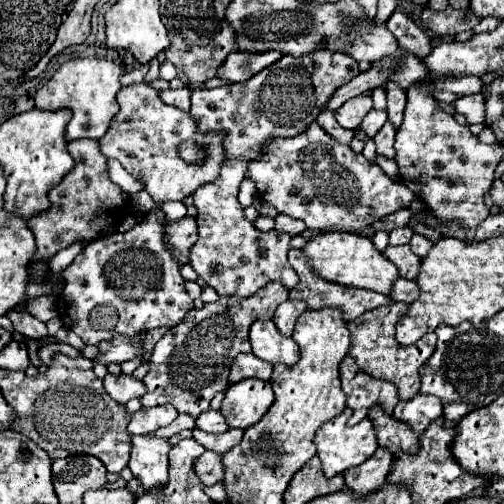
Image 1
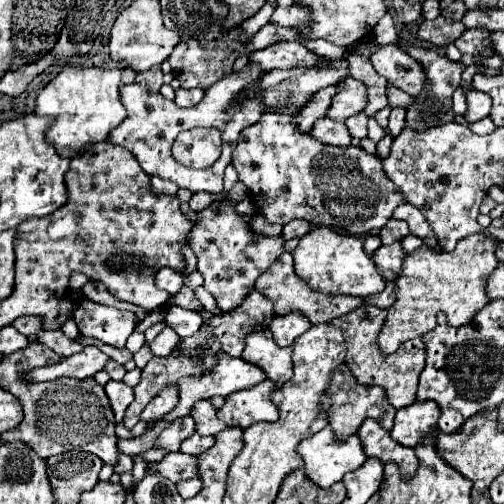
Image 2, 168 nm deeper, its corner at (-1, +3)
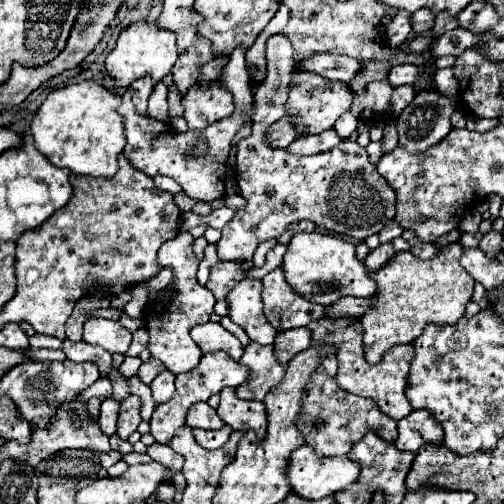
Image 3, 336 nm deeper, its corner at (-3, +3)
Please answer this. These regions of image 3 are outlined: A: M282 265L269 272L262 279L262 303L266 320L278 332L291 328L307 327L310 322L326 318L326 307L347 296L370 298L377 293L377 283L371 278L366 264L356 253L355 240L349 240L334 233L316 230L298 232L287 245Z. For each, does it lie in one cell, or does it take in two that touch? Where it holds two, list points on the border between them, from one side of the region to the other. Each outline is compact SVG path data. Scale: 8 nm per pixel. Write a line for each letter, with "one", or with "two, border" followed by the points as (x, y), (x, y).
A: two, border (282, 264), (284, 279), (298, 293), (312, 302), (322, 303), (326, 306)

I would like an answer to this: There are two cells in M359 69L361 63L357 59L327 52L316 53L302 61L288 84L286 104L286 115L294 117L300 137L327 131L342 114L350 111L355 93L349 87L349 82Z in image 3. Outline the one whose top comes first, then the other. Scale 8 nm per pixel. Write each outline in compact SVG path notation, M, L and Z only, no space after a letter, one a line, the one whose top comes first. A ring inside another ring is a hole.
M316 53L310 59L304 59L299 72L312 72L328 80L335 80L349 85L353 76L361 69L360 61L355 58L333 53Z
M297 70L293 73L291 82L288 84L286 115L294 117L294 123L300 132L300 137L327 131L327 129L332 128L342 114L350 111L354 95L351 87L343 82L328 80L312 72L299 72Z

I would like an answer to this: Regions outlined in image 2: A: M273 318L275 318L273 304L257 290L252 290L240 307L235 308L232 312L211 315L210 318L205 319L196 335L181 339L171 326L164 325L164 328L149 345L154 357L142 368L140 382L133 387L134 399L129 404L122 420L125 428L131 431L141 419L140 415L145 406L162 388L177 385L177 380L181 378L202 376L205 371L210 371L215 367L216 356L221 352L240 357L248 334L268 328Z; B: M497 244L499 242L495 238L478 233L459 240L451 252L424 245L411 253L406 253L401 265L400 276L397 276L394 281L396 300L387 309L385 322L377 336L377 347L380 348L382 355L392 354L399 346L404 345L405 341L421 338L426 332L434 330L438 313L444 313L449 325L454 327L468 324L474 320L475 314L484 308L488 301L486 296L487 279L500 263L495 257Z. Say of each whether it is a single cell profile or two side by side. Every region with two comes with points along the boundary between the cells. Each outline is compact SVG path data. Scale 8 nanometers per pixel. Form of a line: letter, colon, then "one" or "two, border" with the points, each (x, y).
A: two, border (182, 339), (170, 355), (154, 357)
B: one

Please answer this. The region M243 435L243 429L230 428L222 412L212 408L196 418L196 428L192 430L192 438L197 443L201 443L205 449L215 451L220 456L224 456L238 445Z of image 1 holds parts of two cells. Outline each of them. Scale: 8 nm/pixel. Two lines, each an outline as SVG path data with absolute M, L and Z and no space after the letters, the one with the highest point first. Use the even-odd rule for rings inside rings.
M212 408L209 411L204 411L204 414L200 414L196 418L196 428L207 433L224 433L231 429L222 412Z
M197 428L192 430L192 438L197 443L201 443L205 449L215 451L220 456L224 456L226 452L238 445L243 435L244 430L240 428L231 428L224 433L207 433Z

